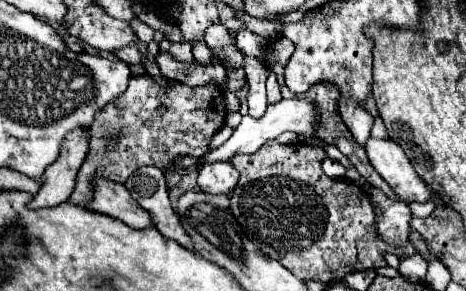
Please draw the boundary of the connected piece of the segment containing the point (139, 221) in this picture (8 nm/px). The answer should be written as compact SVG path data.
M96 179L96 189L94 189L94 199L92 199L92 211L98 211L102 215L110 215L114 219L124 221L132 229L146 229L154 227L152 217L148 211L144 211L126 191L124 185L106 181L106 179Z

